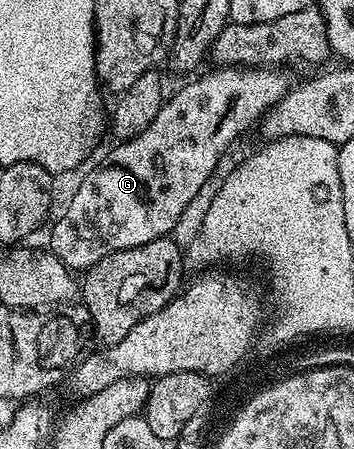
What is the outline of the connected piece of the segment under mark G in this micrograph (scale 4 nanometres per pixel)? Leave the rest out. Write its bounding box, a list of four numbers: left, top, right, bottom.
[49,67,291,271]

